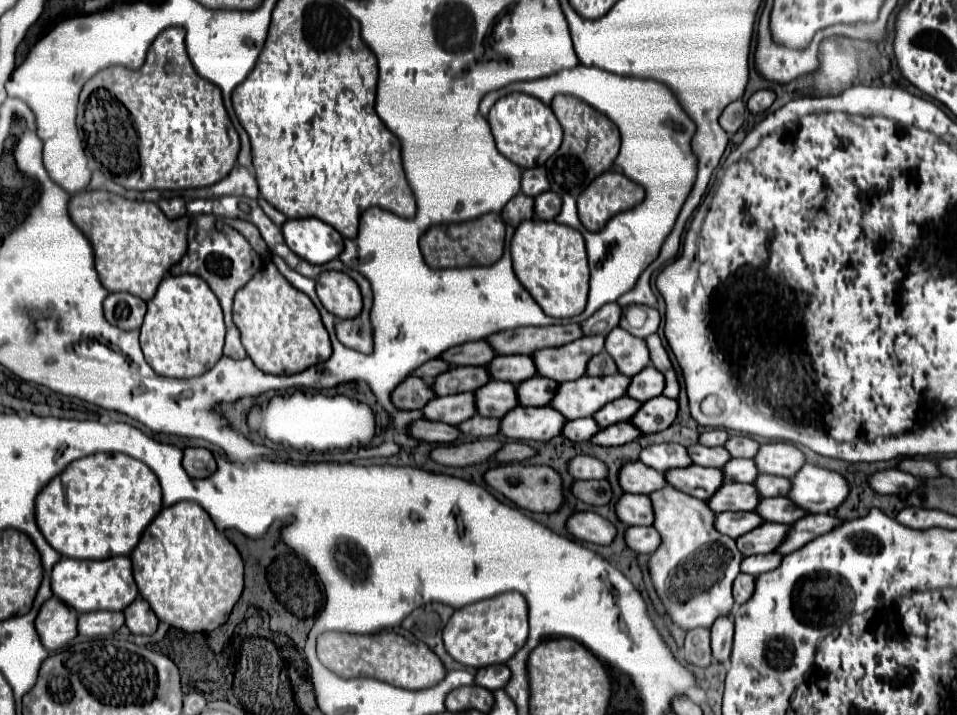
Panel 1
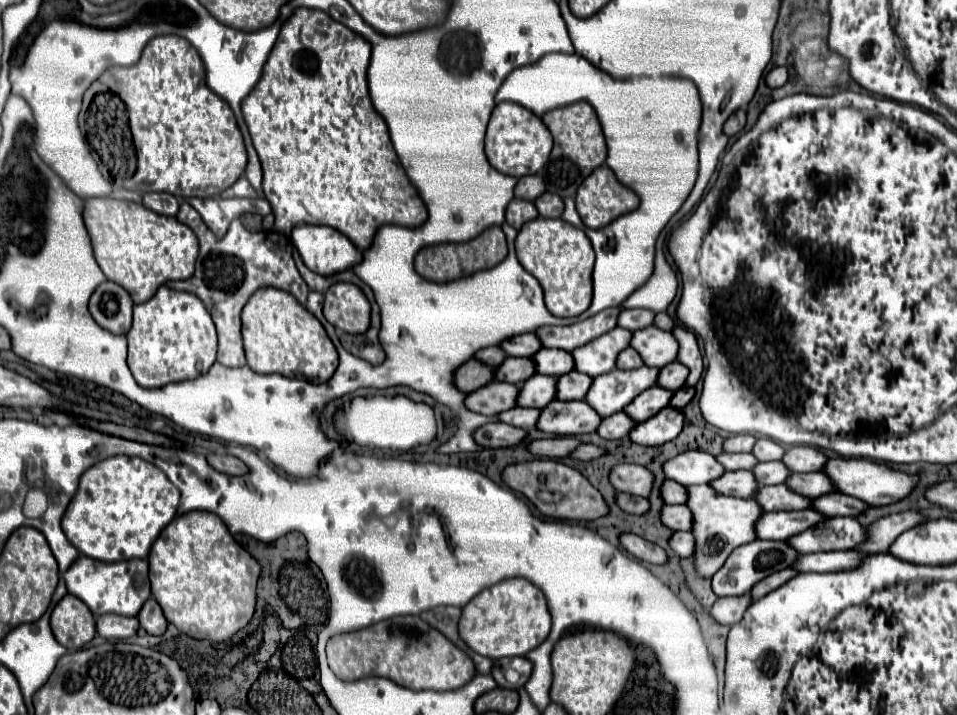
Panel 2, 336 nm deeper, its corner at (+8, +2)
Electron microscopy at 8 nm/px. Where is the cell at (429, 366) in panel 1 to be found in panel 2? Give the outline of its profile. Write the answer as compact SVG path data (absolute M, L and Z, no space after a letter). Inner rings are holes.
M487 347L487 349L481 349L475 353L475 359L479 359L481 363L489 365L489 367L497 367L499 363L503 363L505 355L503 355L503 349L501 347Z

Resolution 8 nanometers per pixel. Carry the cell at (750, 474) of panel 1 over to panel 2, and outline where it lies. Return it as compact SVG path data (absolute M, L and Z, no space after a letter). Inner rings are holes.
M781 461L757 463L755 469L753 469L757 485L779 485L779 483L785 483L787 473L791 473L791 471Z

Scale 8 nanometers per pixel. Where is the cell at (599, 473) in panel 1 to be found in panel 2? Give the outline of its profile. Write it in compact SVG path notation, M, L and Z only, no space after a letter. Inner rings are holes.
M615 465L609 473L609 481L617 491L631 493L631 495L641 495L649 497L651 485L653 485L653 475L641 465Z

